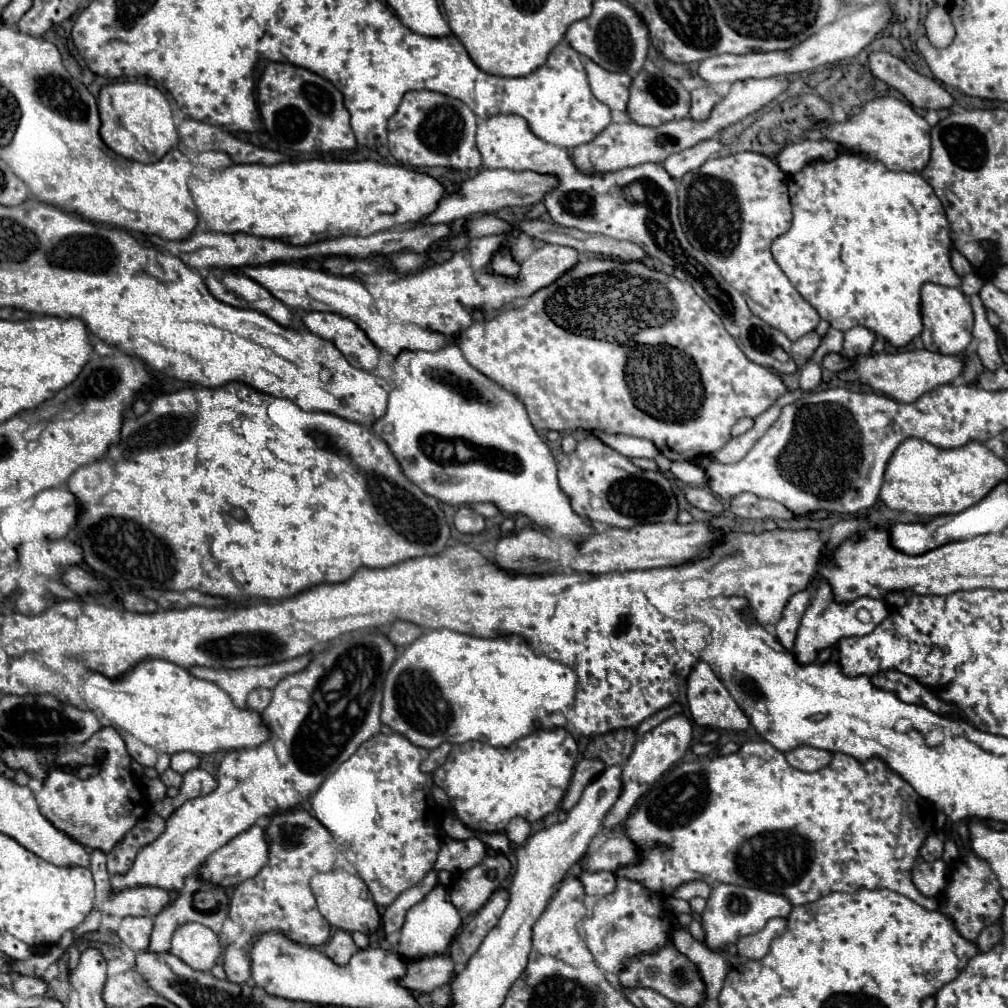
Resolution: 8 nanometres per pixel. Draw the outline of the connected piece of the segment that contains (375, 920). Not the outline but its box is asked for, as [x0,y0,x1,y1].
[311,866,381,936]

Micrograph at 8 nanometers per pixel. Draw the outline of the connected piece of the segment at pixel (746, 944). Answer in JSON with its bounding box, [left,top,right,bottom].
[737,918,787,960]

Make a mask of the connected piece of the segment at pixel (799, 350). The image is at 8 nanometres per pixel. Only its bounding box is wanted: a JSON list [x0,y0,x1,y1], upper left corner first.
[791,332,821,364]

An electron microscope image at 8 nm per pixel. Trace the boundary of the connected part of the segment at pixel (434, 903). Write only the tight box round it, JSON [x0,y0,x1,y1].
[397,886,461,960]

